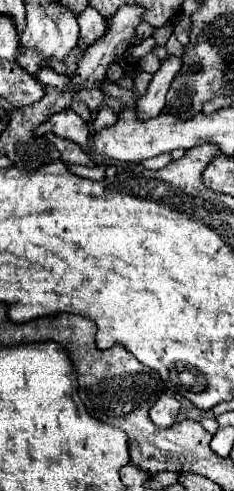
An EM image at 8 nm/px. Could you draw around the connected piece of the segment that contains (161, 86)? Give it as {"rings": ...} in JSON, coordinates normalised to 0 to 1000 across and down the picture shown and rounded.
{"rings":[[[722,116],[714,124],[688,128],[688,141],[654,153],[628,189],[585,202],[577,222],[603,246],[628,246],[688,230],[688,222],[705,218],[705,193],[731,173],[731,161],[756,153],[765,141],[774,141],[774,116]]]}

